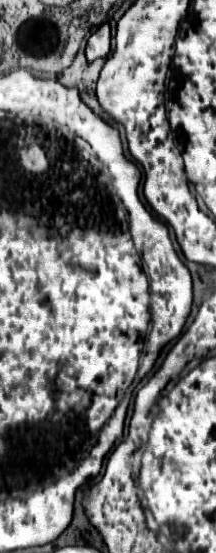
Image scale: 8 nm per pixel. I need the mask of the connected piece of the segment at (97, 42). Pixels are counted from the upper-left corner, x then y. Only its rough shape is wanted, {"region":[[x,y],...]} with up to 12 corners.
{"region":[[103,22],[87,40],[87,60],[111,52],[109,24]]}

